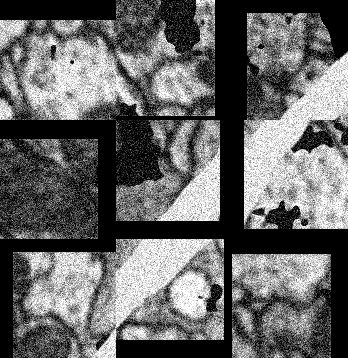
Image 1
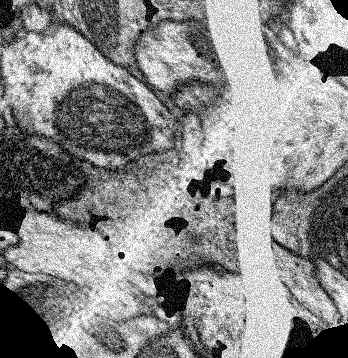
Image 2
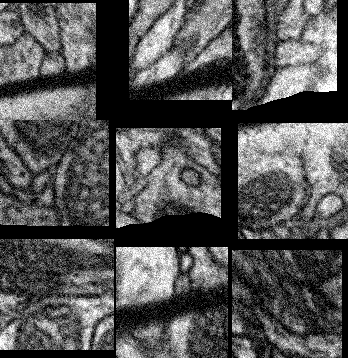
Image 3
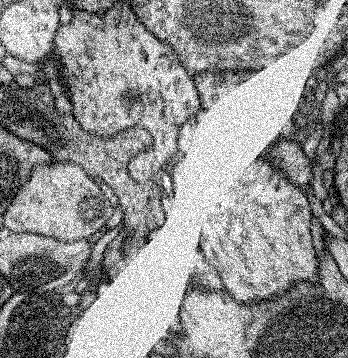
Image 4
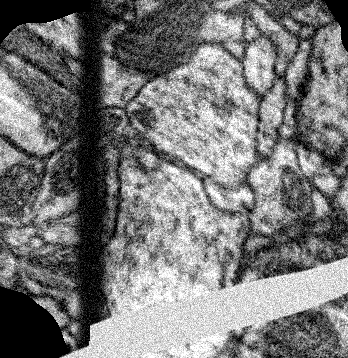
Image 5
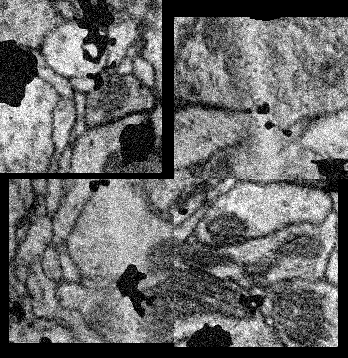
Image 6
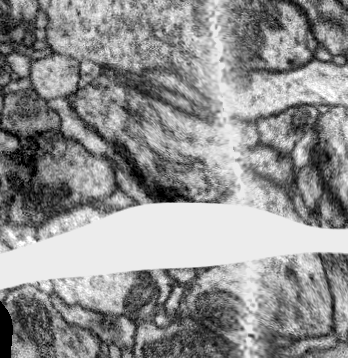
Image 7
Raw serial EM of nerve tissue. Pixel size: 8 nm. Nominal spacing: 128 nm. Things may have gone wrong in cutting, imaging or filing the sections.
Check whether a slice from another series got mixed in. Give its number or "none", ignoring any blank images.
3

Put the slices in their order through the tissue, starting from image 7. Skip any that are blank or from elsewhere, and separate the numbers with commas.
7, 6, 5, 4, 2, 1

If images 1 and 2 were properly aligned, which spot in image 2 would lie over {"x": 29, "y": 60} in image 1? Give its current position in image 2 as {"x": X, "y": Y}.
{"x": 20, "y": 46}

